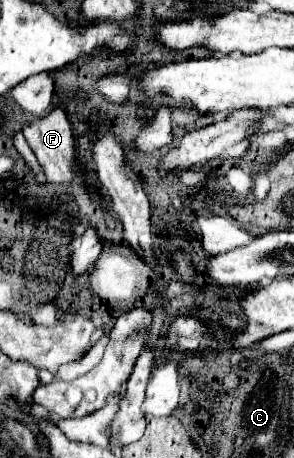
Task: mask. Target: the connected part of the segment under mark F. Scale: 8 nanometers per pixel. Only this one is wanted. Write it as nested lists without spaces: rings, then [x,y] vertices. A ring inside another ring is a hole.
[[[61,106],[53,108],[45,118],[35,118],[31,124],[23,126],[23,136],[25,136],[27,144],[31,146],[31,150],[35,152],[39,164],[43,166],[45,176],[47,176],[49,182],[53,182],[53,184],[71,184],[73,180],[77,180],[79,186],[83,186],[85,194],[89,196],[91,204],[97,210],[103,210],[105,208],[107,196],[103,192],[103,186],[99,184],[95,172],[85,170],[79,164],[79,160],[77,160],[77,146],[75,146],[75,134],[73,134],[71,122],[67,118],[67,112]]]

